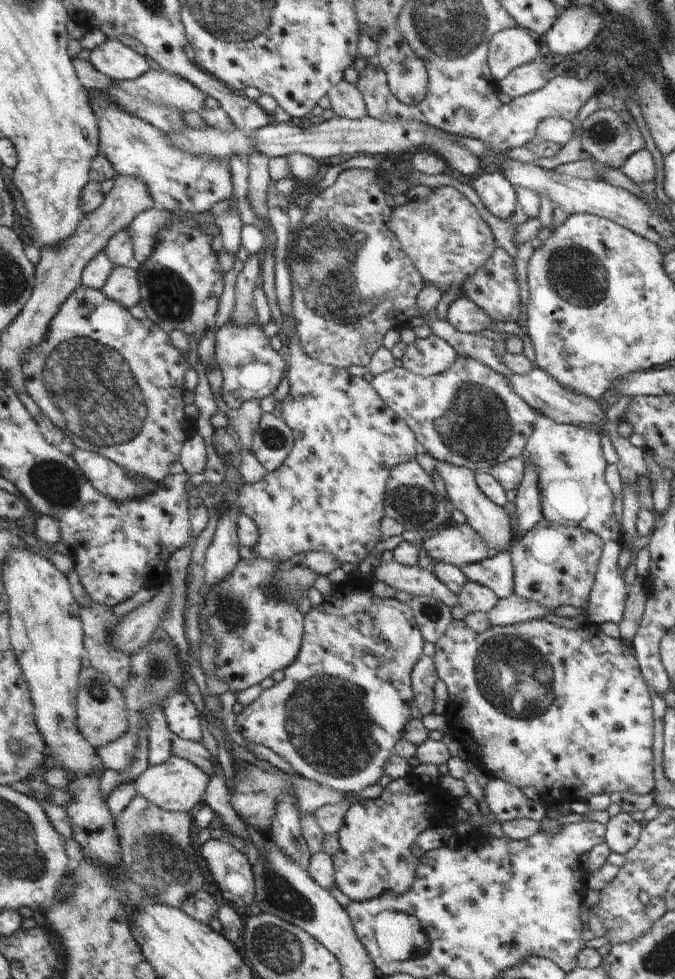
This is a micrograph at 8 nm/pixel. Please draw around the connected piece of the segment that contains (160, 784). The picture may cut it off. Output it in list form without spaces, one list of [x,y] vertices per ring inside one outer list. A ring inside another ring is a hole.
[[[171,756],[161,766],[151,766],[145,774],[141,774],[133,784],[139,790],[139,796],[145,796],[149,802],[161,806],[167,812],[181,812],[181,814],[193,814],[201,804],[209,790],[209,774],[199,768],[197,764],[183,760],[179,756]]]

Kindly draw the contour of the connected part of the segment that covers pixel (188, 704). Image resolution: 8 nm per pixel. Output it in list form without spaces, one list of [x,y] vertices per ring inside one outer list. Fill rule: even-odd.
[[[179,690],[171,694],[171,698],[165,704],[165,716],[169,720],[169,728],[177,734],[177,738],[191,740],[191,742],[201,742],[201,720],[195,704],[191,698]]]

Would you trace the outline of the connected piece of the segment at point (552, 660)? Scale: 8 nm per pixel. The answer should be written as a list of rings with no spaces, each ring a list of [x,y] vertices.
[[[453,620],[453,626],[447,630],[447,634],[439,640],[435,646],[435,656],[433,656],[439,678],[447,684],[449,692],[449,704],[445,710],[445,716],[449,718],[449,736],[453,736],[457,742],[459,740],[471,740],[469,748],[475,752],[475,758],[479,764],[485,768],[485,776],[495,778],[495,780],[505,780],[509,784],[515,784],[519,788],[533,786],[541,800],[545,800],[549,806],[553,804],[563,804],[563,802],[585,802],[593,794],[613,794],[613,792],[633,792],[633,794],[647,794],[653,792],[653,776],[651,776],[651,698],[647,690],[647,682],[641,676],[639,662],[631,656],[631,648],[625,646],[621,640],[613,640],[605,636],[599,626],[589,626],[587,622],[579,626],[577,630],[567,630],[559,628],[551,622],[543,620],[533,620],[527,624],[517,624],[517,626],[491,626],[491,630],[477,634],[475,630],[467,628],[467,622],[457,622]]]

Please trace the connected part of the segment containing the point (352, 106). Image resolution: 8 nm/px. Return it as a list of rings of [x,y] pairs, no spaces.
[[[339,82],[329,94],[331,100],[331,110],[335,112],[337,118],[347,118],[347,120],[363,120],[369,118],[369,106],[357,88],[357,84],[349,82]]]

